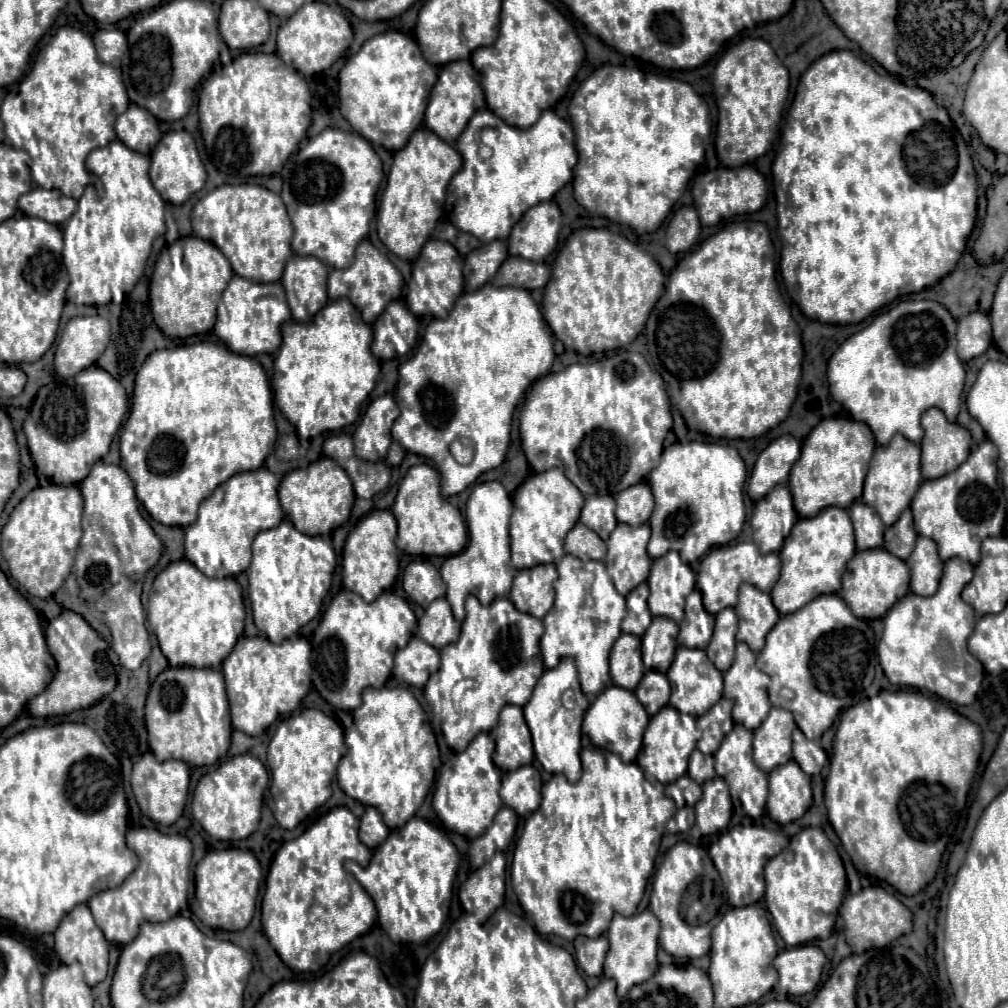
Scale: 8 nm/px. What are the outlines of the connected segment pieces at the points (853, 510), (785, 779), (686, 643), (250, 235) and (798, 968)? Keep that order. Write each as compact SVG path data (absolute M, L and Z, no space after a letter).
M862 501L852 503L848 513L850 513L852 525L854 525L856 549L880 547L882 545L882 531L886 529L886 525L882 523L882 519L878 519L878 513Z
M790 761L768 773L770 795L768 795L768 815L778 823L790 823L800 819L812 805L812 789L808 775Z
M694 589L686 597L686 615L684 621L679 624L676 638L678 646L688 647L688 649L706 649L712 635L712 627L714 627L714 617L704 609L700 591Z
M220 185L192 209L192 233L214 243L230 261L236 275L256 283L274 283L282 277L286 259L292 257L292 223L280 195L260 185Z
M802 945L794 949L784 949L774 959L778 971L778 987L786 995L806 995L816 989L826 955L816 945Z

